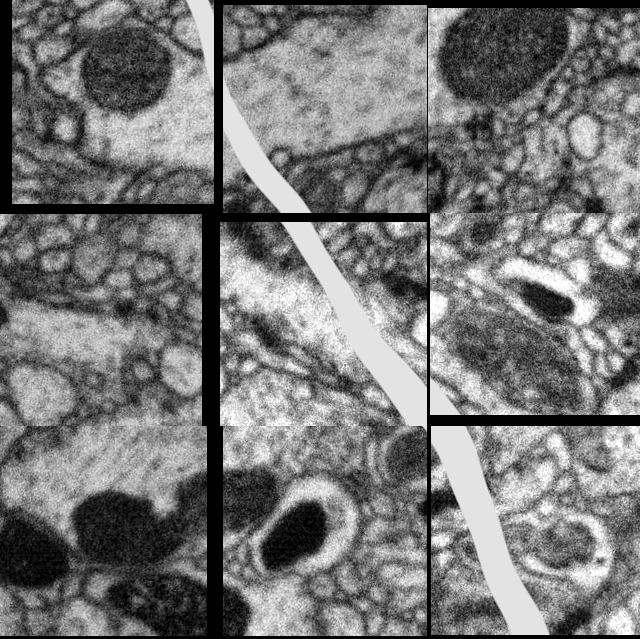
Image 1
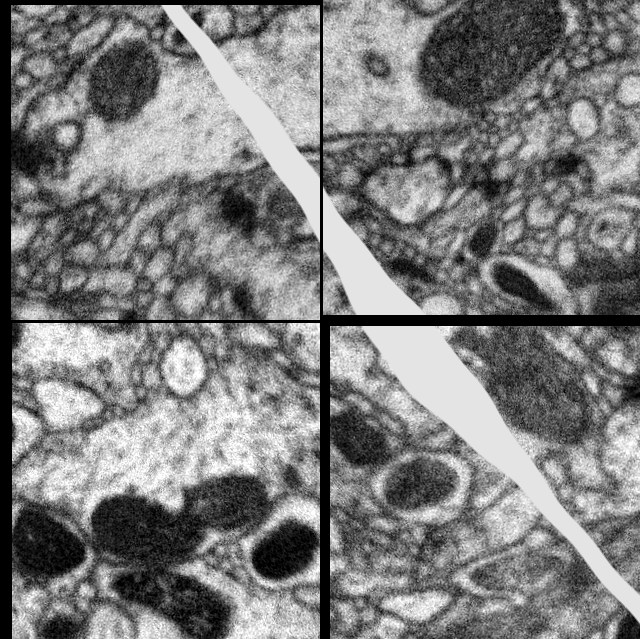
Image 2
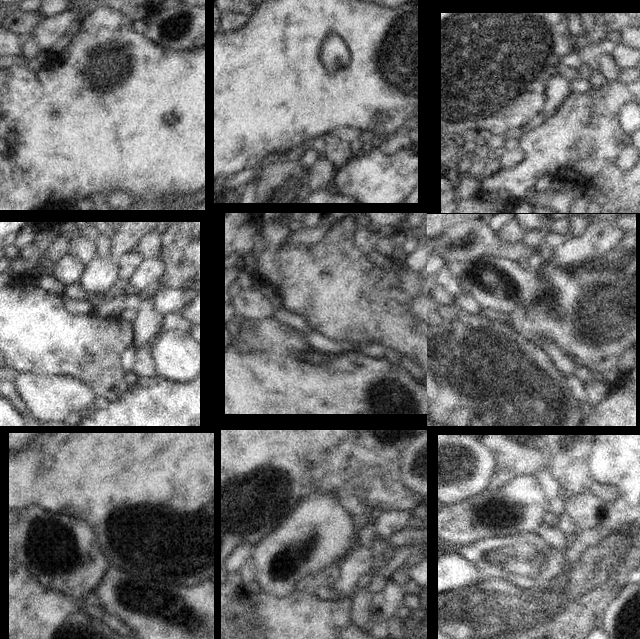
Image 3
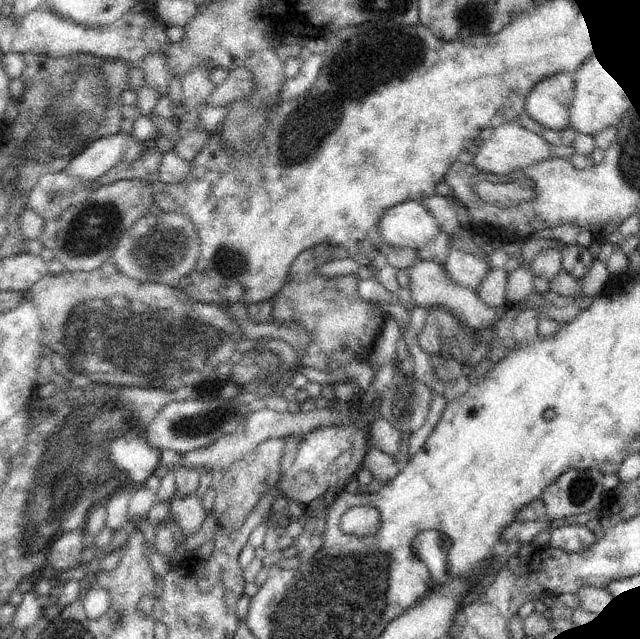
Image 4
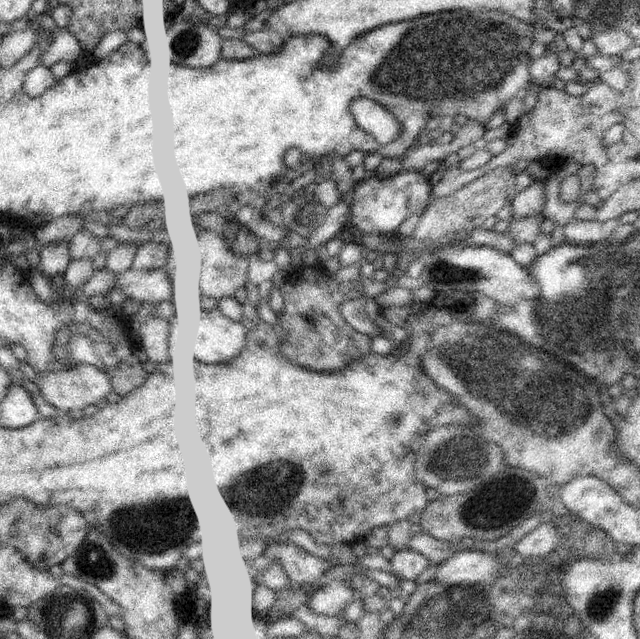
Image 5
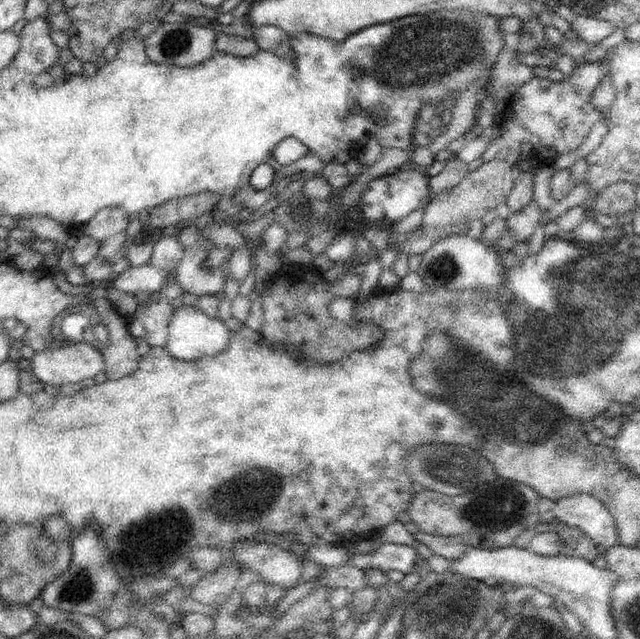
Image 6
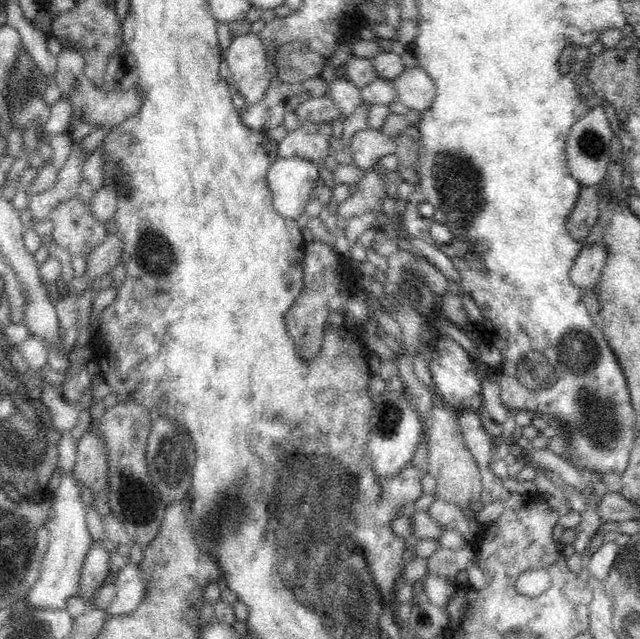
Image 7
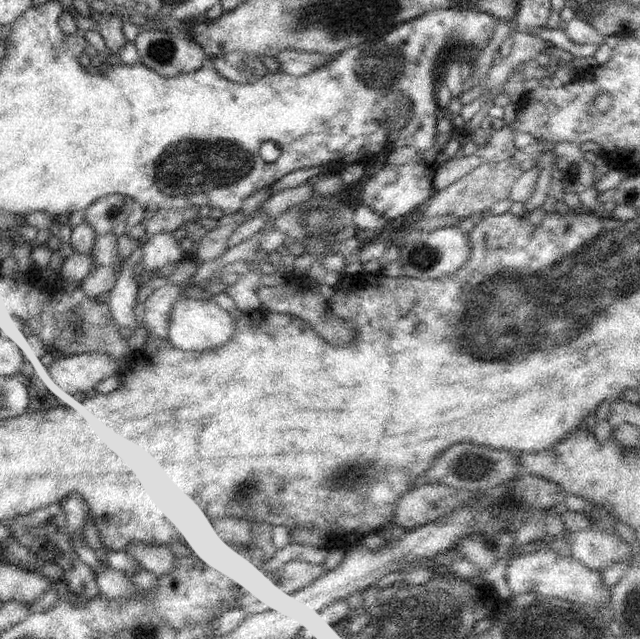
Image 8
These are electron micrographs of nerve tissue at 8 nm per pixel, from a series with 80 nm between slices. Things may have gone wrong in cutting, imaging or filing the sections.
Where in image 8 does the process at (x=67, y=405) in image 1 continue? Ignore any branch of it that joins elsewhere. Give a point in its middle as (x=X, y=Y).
(x=70, y=376)

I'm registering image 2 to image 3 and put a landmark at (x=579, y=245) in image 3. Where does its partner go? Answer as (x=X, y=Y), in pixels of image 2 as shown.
(x=578, y=238)

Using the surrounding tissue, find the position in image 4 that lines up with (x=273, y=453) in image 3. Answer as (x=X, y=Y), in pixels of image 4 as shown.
(x=305, y=173)

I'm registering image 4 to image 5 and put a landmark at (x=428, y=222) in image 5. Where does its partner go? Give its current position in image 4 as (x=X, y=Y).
(x=274, y=458)

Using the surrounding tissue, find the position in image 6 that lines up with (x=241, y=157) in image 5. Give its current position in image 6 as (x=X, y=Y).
(x=233, y=154)

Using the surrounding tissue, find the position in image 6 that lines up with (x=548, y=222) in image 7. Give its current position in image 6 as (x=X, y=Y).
(x=244, y=83)

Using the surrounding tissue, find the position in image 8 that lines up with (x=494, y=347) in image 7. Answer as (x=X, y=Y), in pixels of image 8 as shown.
(x=373, y=150)

